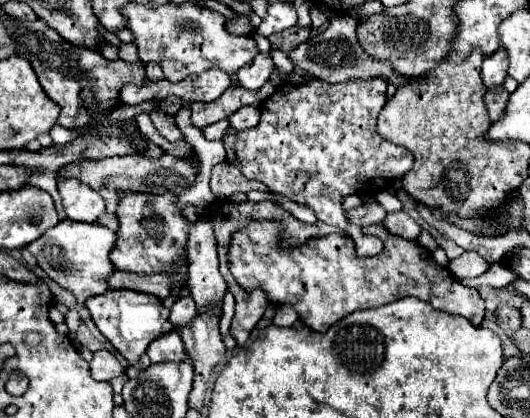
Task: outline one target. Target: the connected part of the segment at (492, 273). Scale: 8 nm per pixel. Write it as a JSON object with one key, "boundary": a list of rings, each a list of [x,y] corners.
{"boundary":[[[495,264],[487,274],[476,278],[459,278],[456,280],[464,286],[473,288],[480,288],[481,286],[491,286],[493,288],[505,287],[513,282],[513,270],[501,266],[501,264]]]}

